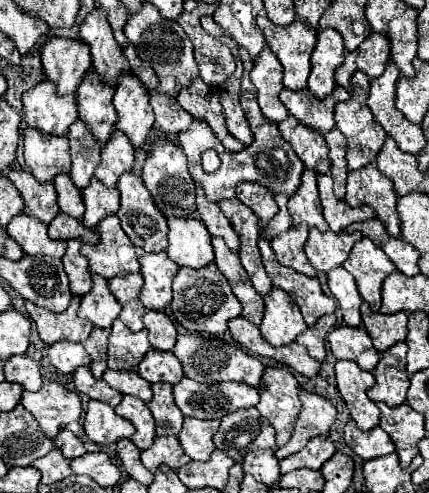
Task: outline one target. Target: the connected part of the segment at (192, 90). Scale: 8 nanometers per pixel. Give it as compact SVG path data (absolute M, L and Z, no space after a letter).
M200 77L190 83L184 91L178 93L176 101L184 111L188 111L194 119L204 119L216 137L222 141L226 151L242 151L244 143L240 143L224 123L224 111L218 101L218 91L212 85L206 85Z

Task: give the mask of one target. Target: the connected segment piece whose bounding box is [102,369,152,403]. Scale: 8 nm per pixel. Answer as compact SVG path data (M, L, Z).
M106 369L102 379L112 389L120 391L122 395L134 395L134 397L142 399L144 403L148 403L152 399L150 383L144 381L136 371L112 371L112 369Z

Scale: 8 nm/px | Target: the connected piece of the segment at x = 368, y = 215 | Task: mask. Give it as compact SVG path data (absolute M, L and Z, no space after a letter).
M318 175L318 191L320 191L320 201L324 207L324 219L328 221L330 229L334 233L344 231L350 223L356 221L366 221L374 217L374 211L366 205L366 207L348 207L344 201L334 197L332 191L332 177L330 175Z

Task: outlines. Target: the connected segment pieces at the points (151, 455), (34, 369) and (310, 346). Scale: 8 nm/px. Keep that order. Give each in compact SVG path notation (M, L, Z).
M156 437L154 445L146 451L142 451L142 465L154 473L160 465L168 465L170 469L180 469L186 465L190 457L182 451L176 437Z
M14 355L4 363L4 375L6 381L20 383L26 391L38 391L42 385L42 375L38 371L38 365L28 355Z
M324 315L316 321L316 325L308 327L302 335L296 337L298 343L302 343L310 357L314 357L316 361L324 361L326 359L326 335L334 329L336 323L336 315Z

